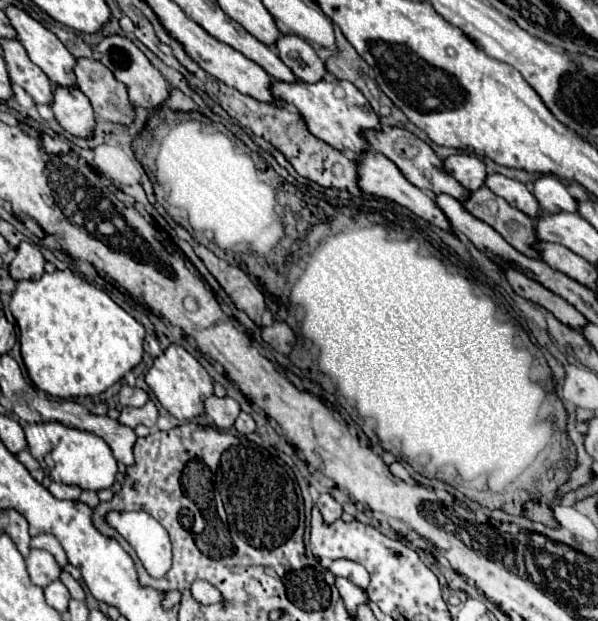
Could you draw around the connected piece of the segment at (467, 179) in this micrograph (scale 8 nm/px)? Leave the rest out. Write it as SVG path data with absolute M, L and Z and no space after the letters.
M468 154L450 156L444 160L444 170L472 192L484 186L486 182L486 166L476 156L468 156Z

